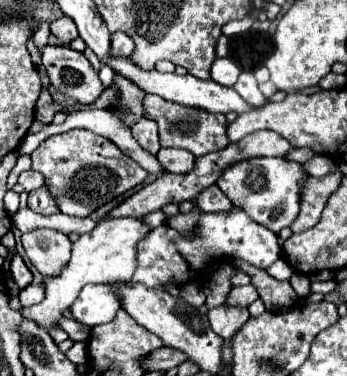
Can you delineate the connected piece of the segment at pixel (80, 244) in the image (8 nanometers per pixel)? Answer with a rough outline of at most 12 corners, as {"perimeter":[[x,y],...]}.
{"perimeter":[[108,217],[80,235],[42,303],[22,309],[42,329],[56,327],[88,283],[128,281],[142,217]]}

